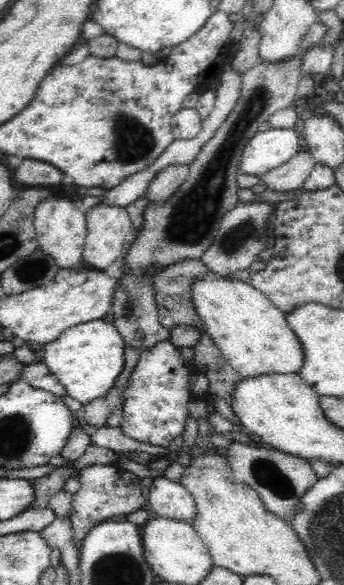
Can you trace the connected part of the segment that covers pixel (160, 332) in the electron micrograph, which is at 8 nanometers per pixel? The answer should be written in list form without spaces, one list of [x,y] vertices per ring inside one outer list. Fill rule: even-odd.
[[[318,20],[303,36],[301,52],[285,62],[267,64],[258,62],[243,74],[240,97],[223,119],[213,136],[199,149],[195,160],[190,164],[187,180],[175,190],[175,194],[161,203],[149,202],[143,212],[143,224],[134,231],[125,249],[122,276],[116,280],[111,300],[112,325],[123,341],[124,363],[114,385],[98,399],[92,400],[81,409],[83,417],[93,426],[105,425],[109,414],[122,403],[122,394],[140,356],[155,344],[167,340],[168,329],[159,320],[158,303],[153,286],[155,272],[163,270],[175,262],[189,258],[200,260],[213,244],[219,231],[222,218],[238,203],[236,172],[239,170],[241,152],[247,141],[259,132],[257,126],[265,122],[277,111],[293,105],[297,96],[299,81],[302,79],[300,64],[304,50],[319,43],[325,36],[327,27]]]

